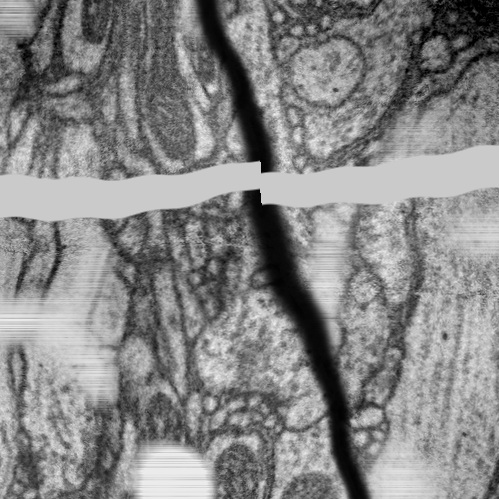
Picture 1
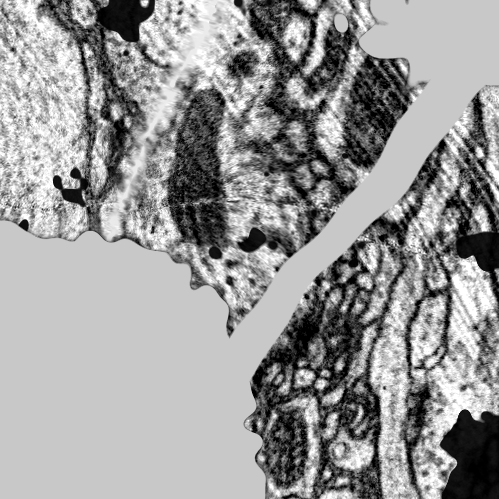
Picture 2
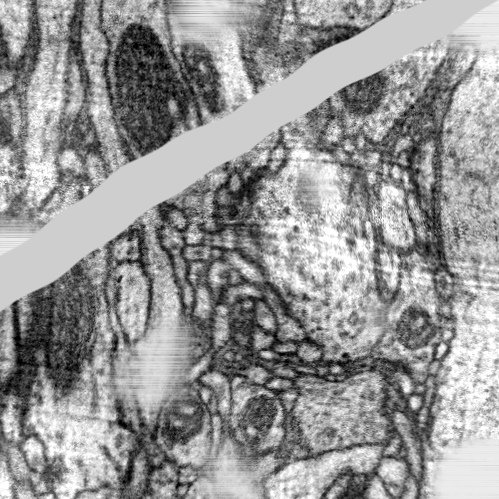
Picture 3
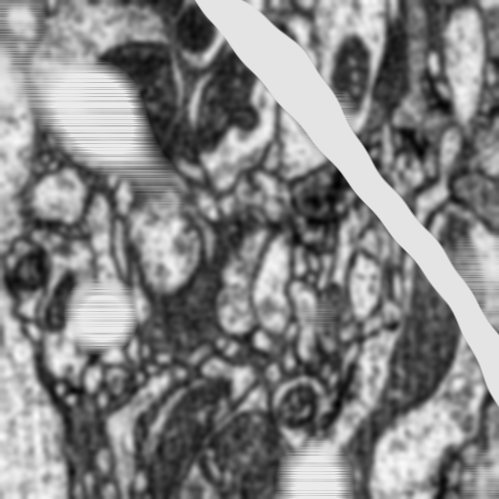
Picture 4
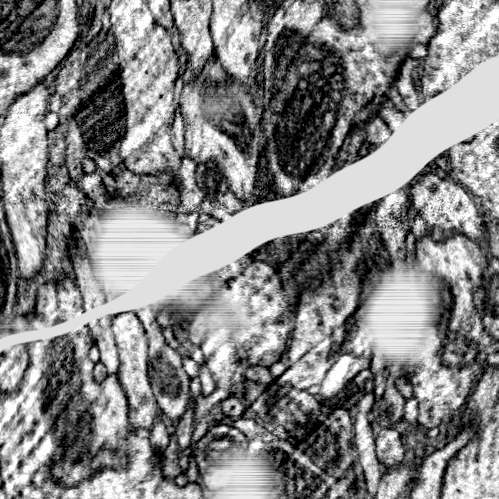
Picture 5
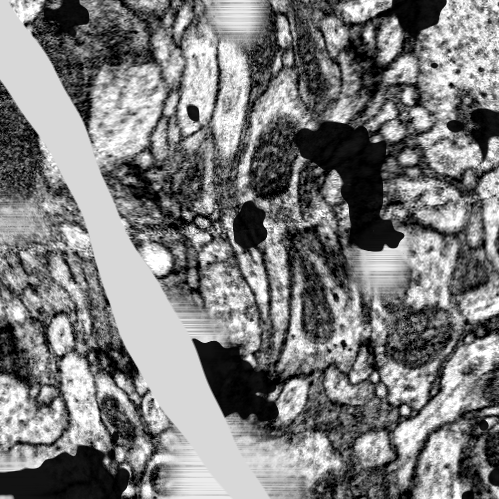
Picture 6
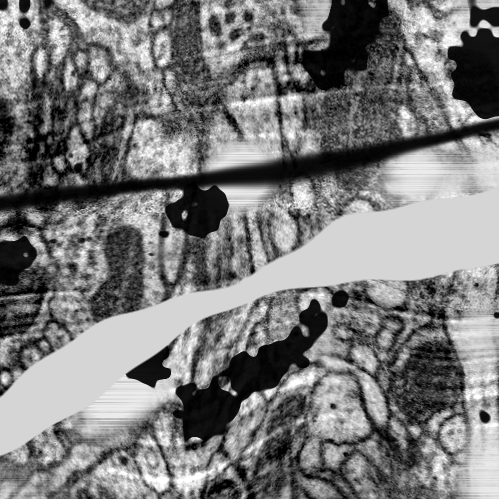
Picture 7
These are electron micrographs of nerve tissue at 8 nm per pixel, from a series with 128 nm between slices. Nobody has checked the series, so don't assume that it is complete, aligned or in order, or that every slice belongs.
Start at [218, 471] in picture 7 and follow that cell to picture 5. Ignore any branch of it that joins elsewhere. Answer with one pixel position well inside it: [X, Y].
[233, 408]

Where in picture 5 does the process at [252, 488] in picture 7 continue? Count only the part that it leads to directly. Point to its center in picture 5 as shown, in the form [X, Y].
[171, 384]

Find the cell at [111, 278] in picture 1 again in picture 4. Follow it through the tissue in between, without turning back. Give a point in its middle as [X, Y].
[364, 281]

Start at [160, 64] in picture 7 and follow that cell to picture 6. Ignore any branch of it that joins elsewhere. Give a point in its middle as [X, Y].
[284, 38]

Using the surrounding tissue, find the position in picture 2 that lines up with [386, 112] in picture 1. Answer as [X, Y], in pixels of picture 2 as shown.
[110, 67]

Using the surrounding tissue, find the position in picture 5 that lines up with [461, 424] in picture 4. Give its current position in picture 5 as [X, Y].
[26, 496]

